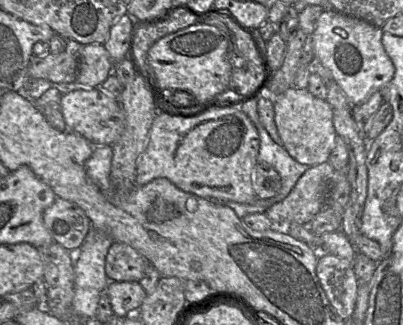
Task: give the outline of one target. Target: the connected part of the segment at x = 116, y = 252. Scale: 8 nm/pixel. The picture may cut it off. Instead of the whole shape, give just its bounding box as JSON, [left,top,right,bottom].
[105,241,149,281]

